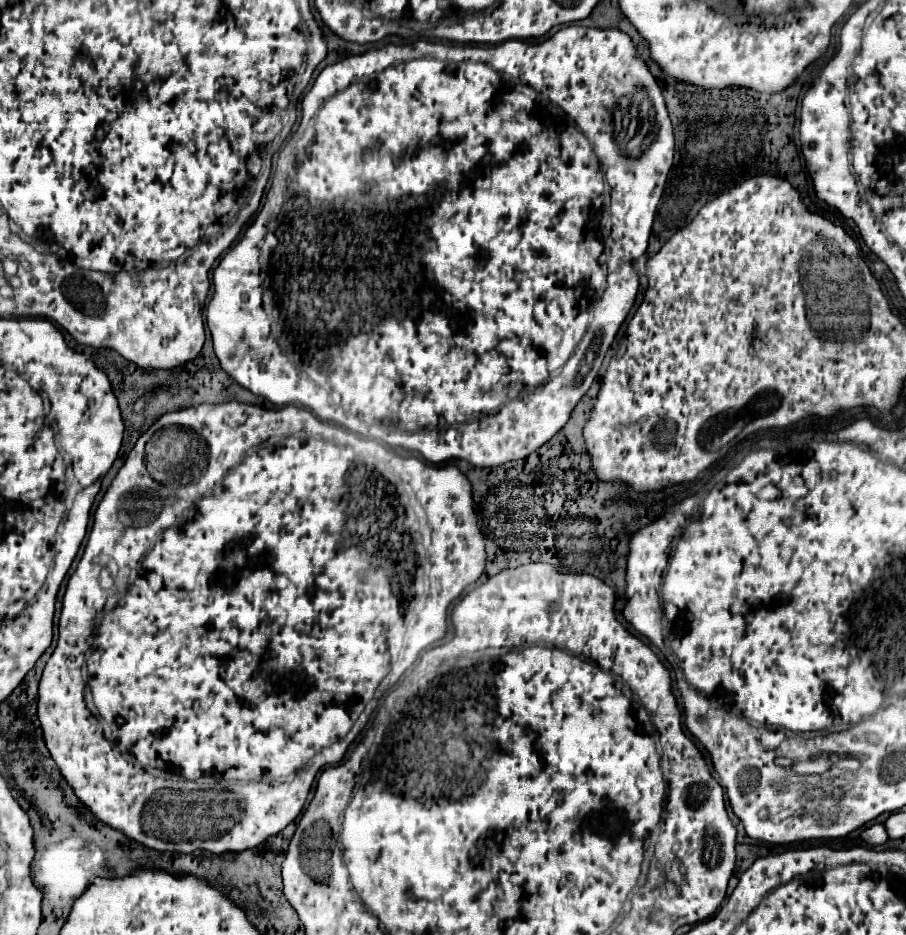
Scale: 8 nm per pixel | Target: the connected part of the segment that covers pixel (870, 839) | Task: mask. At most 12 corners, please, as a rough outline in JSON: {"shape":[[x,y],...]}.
{"shape":[[872,824],[862,832],[866,844],[878,846],[888,840],[884,824]]}

